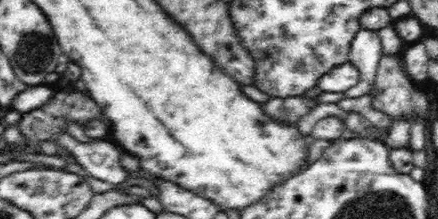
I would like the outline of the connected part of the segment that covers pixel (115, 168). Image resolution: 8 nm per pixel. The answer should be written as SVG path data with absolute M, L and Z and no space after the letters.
M63 131L56 136L56 142L77 160L88 175L97 180L121 188L125 181L133 178L121 165L121 150L110 139L93 139L85 143Z

